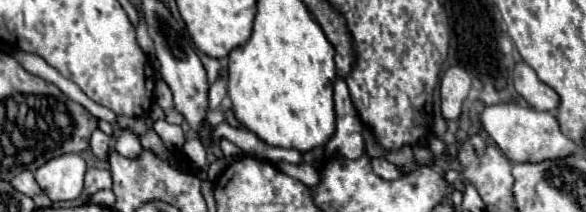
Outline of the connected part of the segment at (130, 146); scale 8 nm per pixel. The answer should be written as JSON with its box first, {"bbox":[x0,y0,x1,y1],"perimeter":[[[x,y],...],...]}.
{"bbox":[99,121,143,159],"perimeter":[[[99,121],[99,129],[103,133],[107,133],[109,137],[113,137],[113,151],[117,151],[119,155],[123,155],[127,159],[137,159],[141,155],[143,147],[141,147],[139,137],[133,131],[127,131],[127,129],[125,131],[117,131],[107,121]]]}

